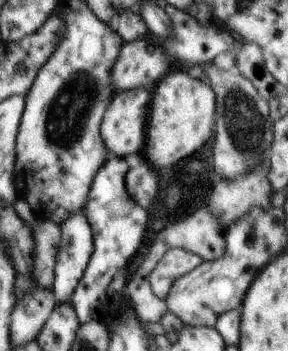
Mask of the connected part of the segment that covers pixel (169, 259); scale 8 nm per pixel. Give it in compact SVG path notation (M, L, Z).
M174 248L158 262L151 274L151 288L161 300L165 300L169 294L172 284L179 277L186 275L193 269L196 269L203 259L188 250L182 248Z

